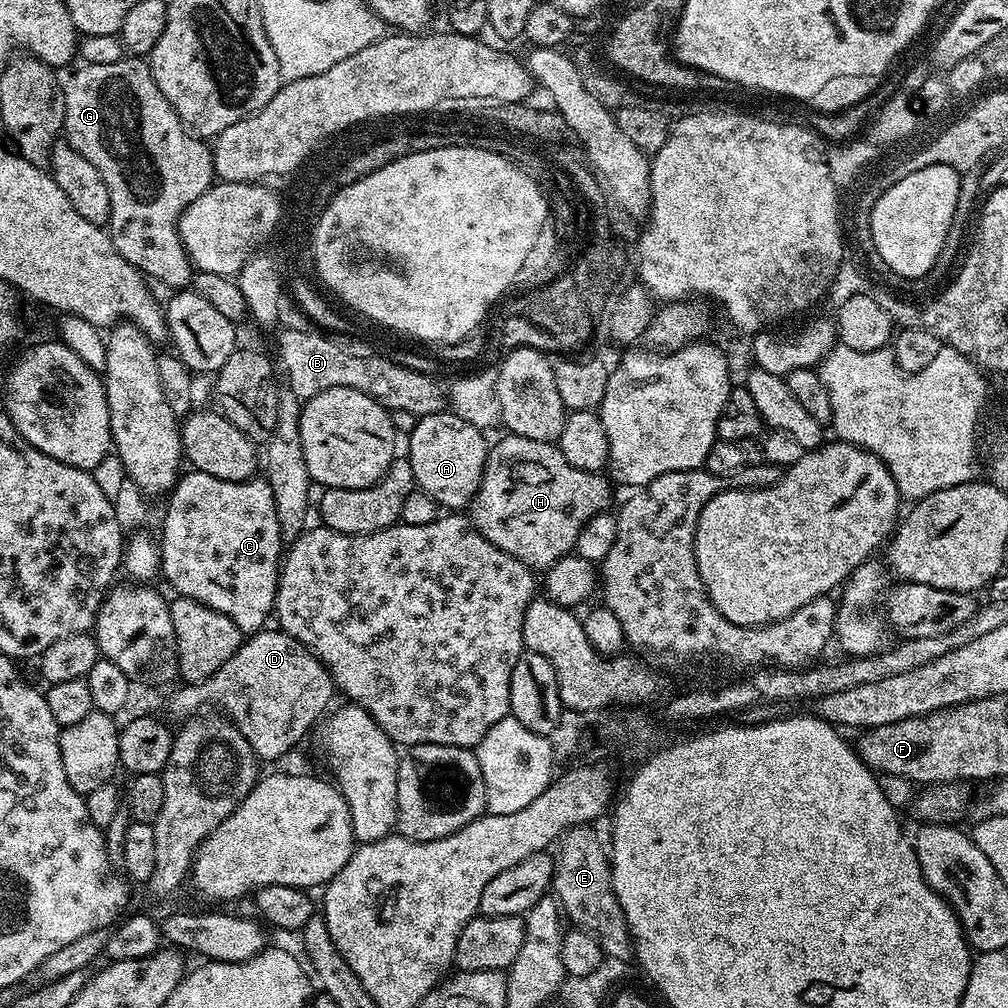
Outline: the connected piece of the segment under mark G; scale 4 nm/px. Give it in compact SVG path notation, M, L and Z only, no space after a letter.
M125 58L118 62L110 62L110 66L94 66L93 64L80 66L80 69L64 84L64 131L62 136L71 148L78 150L78 154L82 154L82 158L86 158L92 163L94 170L98 170L98 174L102 174L102 182L106 182L106 190L110 190L110 218L106 228L118 254L122 254L122 258L126 258L126 262L130 262L130 266L134 266L138 271L144 273L149 281L157 280L158 283L165 284L168 290L187 289L192 283L194 269L188 251L184 249L184 243L180 240L180 216L190 206L190 202L194 202L194 198L198 198L207 188L212 187L216 176L216 167L212 161L211 147L201 137L189 131L186 125L180 121L179 114L173 110L170 102L166 102L162 90L158 90L152 77L151 67L140 58Z

